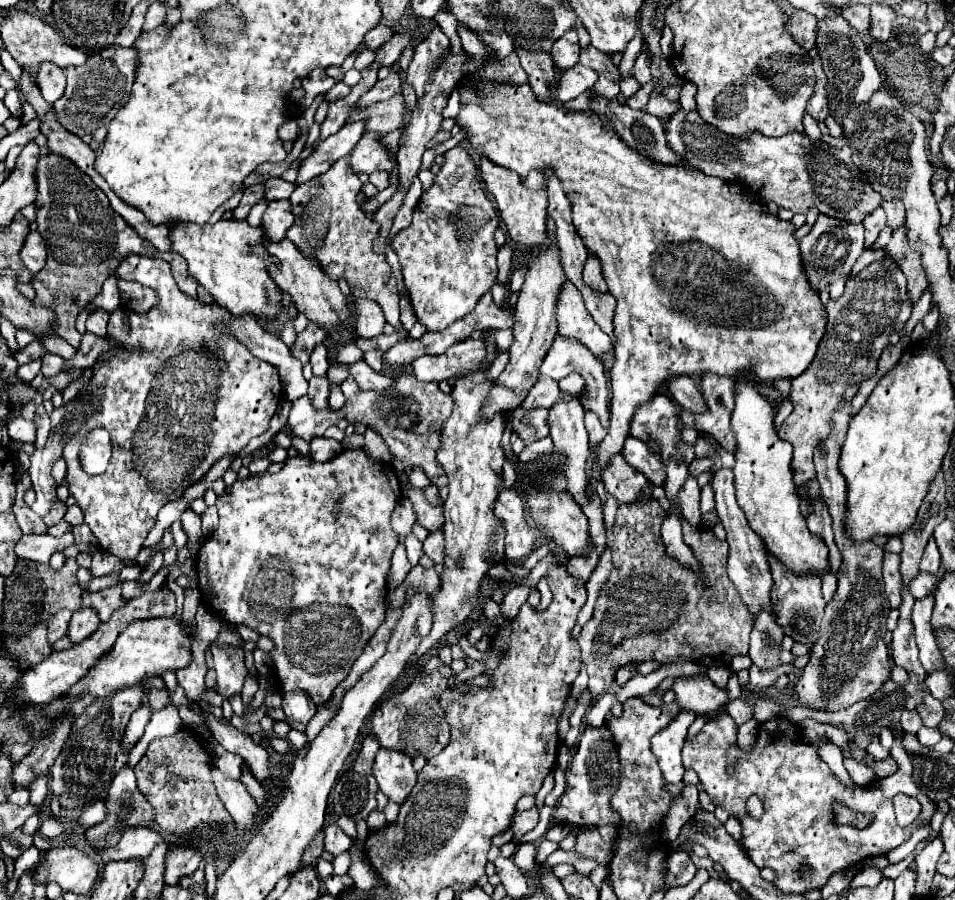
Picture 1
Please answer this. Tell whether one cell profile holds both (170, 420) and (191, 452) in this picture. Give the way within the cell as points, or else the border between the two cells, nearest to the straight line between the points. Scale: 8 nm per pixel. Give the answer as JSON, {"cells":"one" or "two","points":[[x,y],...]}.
{"cells":"one","points":[[177,450]]}

